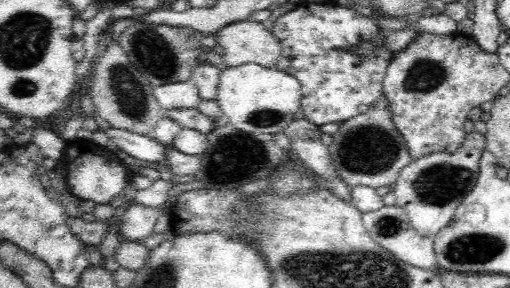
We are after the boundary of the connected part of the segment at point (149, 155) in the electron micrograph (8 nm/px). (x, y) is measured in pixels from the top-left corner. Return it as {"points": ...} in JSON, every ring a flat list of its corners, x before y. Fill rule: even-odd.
{"points":[[109,125,104,130,109,140,114,140,118,148,139,160,145,160,155,166,163,166,165,163,166,145,161,144,149,135,137,134,129,130]]}

